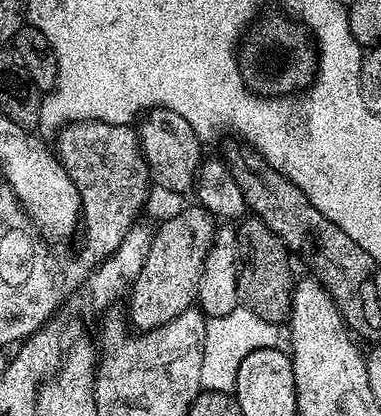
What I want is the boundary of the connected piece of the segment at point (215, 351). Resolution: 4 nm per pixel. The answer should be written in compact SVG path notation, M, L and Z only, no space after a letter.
M245 307L234 308L224 316L212 316L205 326L205 342L203 343L203 357L201 358L200 389L208 392L234 393L237 382L237 370L253 350L262 348L278 348L280 325L265 322L265 318L257 318Z

